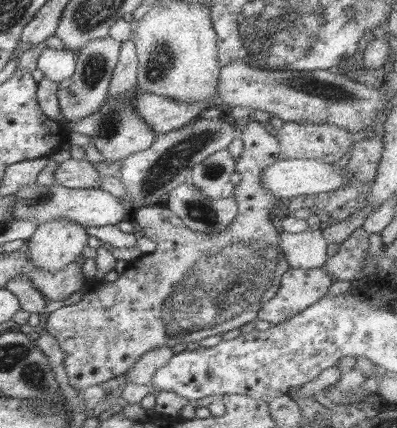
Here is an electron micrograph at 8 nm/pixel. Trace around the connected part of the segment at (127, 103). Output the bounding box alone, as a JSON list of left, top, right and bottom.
[68,86,157,162]

